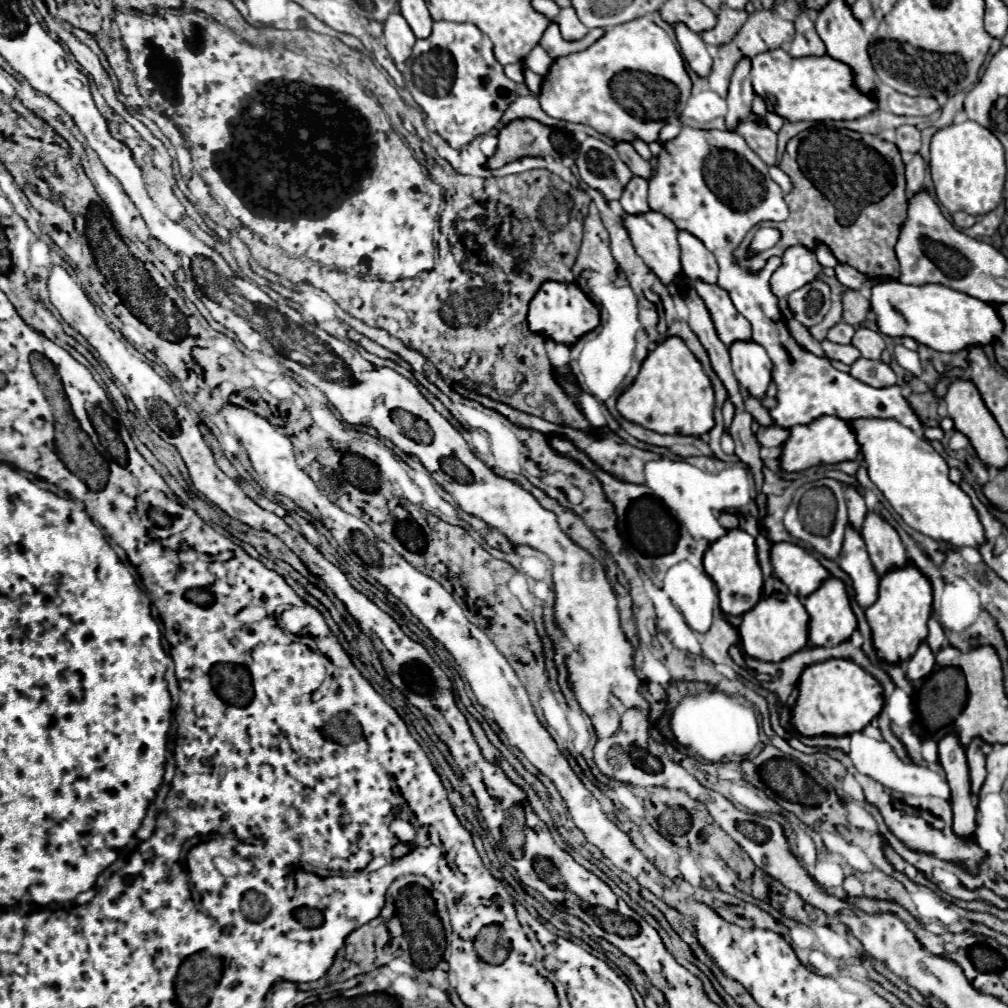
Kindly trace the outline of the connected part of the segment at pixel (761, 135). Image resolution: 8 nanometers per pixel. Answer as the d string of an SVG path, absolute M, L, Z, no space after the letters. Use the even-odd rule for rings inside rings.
M750 115L748 121L740 123L736 133L744 137L746 145L766 163L776 165L776 133L768 127L760 127L754 121L754 115Z

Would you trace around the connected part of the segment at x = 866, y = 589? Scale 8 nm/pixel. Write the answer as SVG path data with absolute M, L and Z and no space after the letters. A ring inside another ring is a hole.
M850 525L846 529L842 553L838 555L838 565L842 571L846 571L850 575L858 605L862 609L870 607L878 597L880 577L876 575L876 571L870 563L862 535L858 531L854 531Z

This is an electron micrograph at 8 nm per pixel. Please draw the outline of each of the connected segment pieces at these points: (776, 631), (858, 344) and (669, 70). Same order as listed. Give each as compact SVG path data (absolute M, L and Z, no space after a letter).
M758 533L758 537L756 537L756 553L758 553L758 563L764 573L762 599L758 601L758 605L752 611L742 615L738 633L740 633L742 651L748 657L758 659L758 661L778 663L808 645L808 613L806 613L802 601L796 595L788 593L788 589L784 589L784 583L772 573L770 545L768 545L768 539L764 537L764 533Z
M856 329L856 335L852 339L852 345L862 353L864 359L872 359L872 361L880 361L880 355L884 351L884 339L878 331L870 331L870 329Z
M638 17L606 29L588 49L554 59L542 81L540 105L550 117L590 125L618 143L636 139L652 143L666 123L678 123L690 89L692 83L674 41L652 19Z

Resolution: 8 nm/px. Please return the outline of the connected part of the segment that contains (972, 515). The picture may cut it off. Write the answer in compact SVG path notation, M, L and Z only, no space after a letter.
M860 417L848 421L848 425L860 445L862 463L868 469L868 477L908 527L936 541L952 543L958 549L976 549L984 543L984 527L976 515L976 509L972 509L970 497L948 479L946 461L924 437L918 437L912 429L900 425L896 419Z

